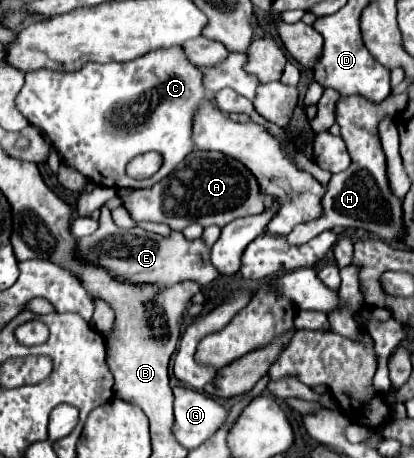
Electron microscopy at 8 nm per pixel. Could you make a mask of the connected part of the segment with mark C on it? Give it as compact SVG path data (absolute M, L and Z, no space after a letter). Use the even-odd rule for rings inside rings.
M168 48L148 52L148 56L140 56L140 60L132 62L86 62L76 72L60 72L50 68L30 70L26 74L24 88L16 98L16 106L32 126L40 128L52 140L52 146L58 150L62 160L82 172L94 184L108 188L152 188L194 150L192 124L196 110L206 98L208 94L200 68L188 60L182 48ZM150 150L162 154L162 168L148 180L134 180L126 176L126 164L134 156Z

